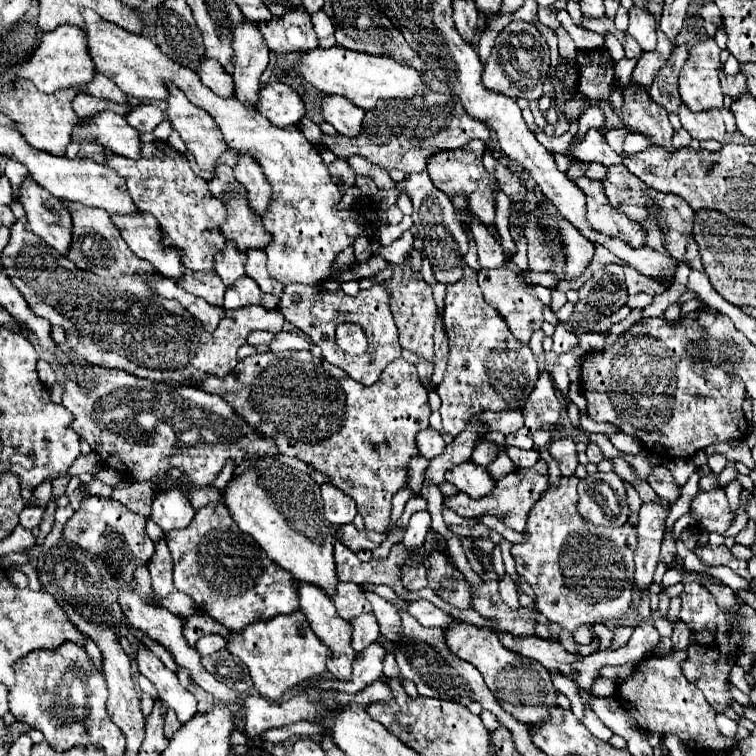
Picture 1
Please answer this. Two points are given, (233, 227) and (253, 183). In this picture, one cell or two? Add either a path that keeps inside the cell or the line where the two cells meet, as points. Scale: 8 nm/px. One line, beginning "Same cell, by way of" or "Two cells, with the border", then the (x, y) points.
Two cells, with the border (233, 168), (232, 177), (244, 186), (251, 214), (257, 216), (258, 219), (262, 219)

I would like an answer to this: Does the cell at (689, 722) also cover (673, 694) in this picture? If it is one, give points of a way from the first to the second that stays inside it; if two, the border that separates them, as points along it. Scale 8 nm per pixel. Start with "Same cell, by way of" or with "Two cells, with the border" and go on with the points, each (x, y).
Same cell, by way of (682, 707)

